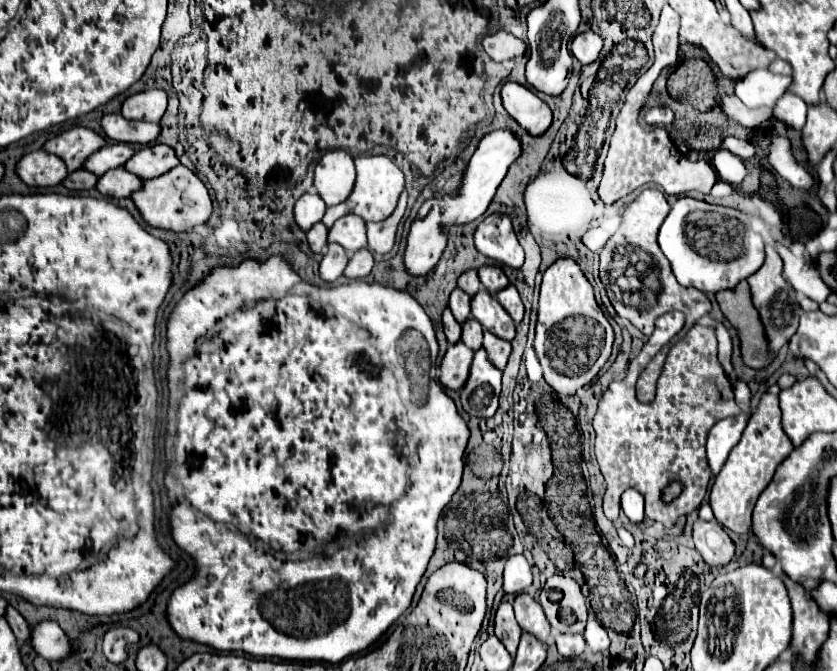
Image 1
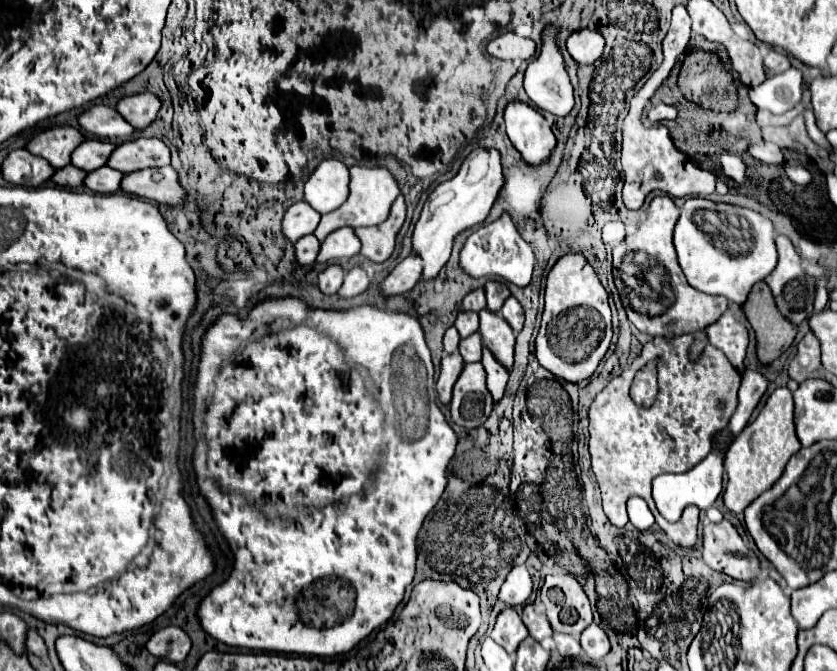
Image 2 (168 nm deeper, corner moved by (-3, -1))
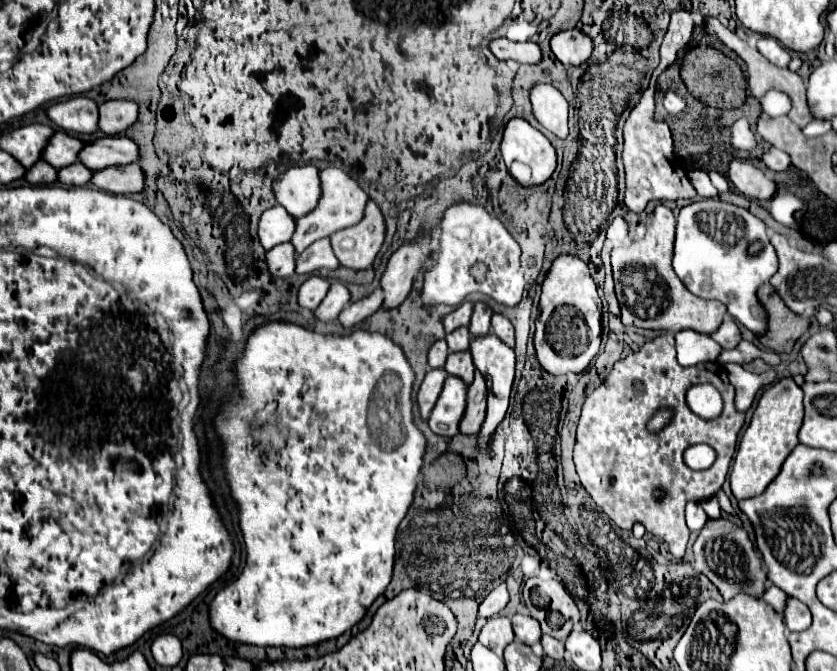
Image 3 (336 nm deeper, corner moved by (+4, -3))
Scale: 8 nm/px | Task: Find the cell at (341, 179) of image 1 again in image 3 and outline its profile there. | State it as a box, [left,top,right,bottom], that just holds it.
[272,166,320,216]

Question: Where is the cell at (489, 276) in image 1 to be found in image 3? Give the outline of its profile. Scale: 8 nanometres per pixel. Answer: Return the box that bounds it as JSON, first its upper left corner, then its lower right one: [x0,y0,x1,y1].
[468,302,492,338]

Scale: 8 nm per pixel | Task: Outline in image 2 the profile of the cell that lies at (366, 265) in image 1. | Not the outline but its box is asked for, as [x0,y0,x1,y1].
[339,268,369,298]

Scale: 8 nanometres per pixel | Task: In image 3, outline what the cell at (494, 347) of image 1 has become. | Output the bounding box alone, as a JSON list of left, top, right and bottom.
[460,372,486,434]

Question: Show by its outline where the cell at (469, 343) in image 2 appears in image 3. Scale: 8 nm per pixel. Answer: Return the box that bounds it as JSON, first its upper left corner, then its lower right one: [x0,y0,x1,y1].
[444,352,476,386]

